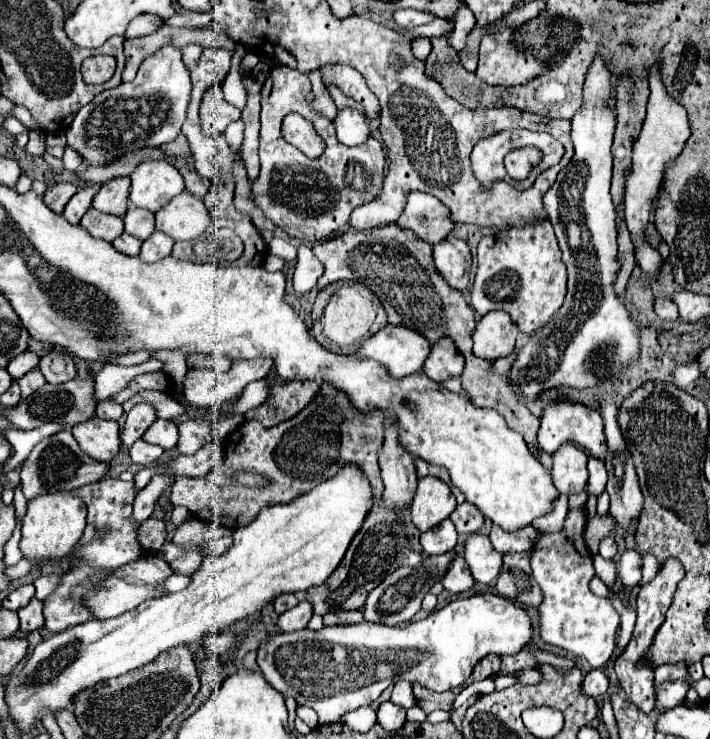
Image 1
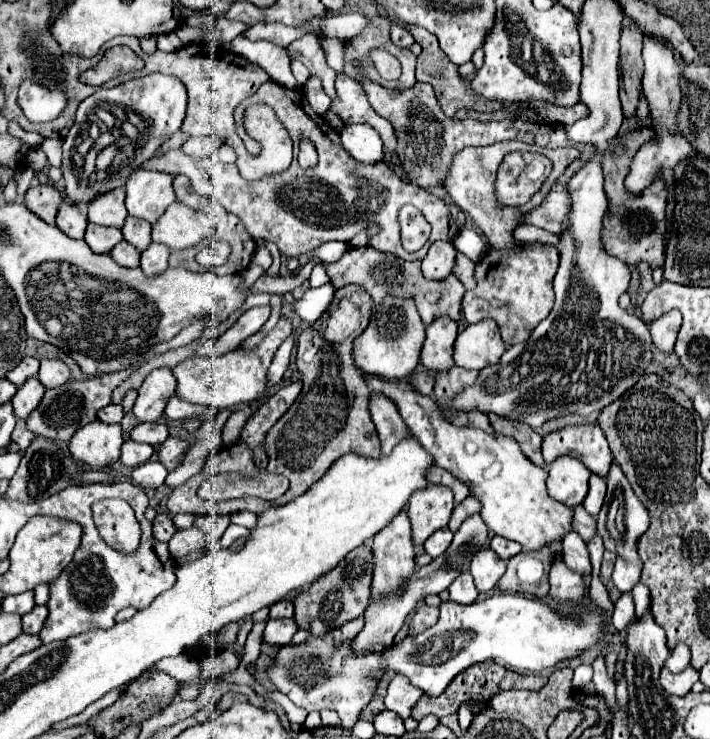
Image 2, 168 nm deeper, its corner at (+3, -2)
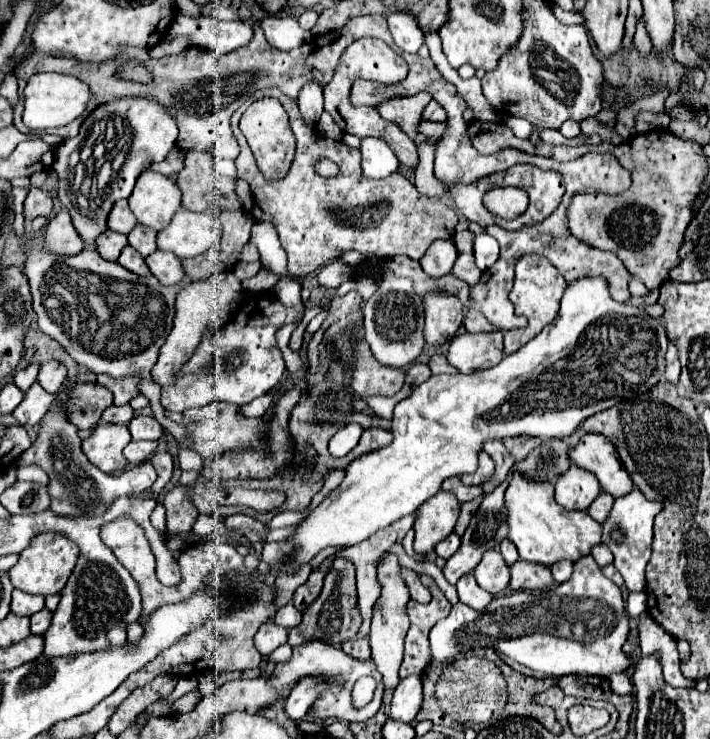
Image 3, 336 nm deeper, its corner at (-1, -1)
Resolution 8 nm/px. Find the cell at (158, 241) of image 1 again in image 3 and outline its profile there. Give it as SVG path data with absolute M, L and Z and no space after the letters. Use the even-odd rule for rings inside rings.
M154 251L148 255L146 265L150 267L150 273L162 283L162 285L176 285L184 279L182 261L176 259L176 255L166 251Z

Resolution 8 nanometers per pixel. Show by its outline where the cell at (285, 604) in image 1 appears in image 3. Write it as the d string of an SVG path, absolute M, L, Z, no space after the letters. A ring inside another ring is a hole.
M288 603L288 605L284 605L284 607L276 613L274 623L280 625L280 627L284 627L284 629L292 629L292 627L296 627L296 625L300 623L300 619L302 619L302 613L300 613L292 603Z

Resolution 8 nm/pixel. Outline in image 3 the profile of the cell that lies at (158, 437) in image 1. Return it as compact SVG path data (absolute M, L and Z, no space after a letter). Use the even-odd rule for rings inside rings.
M138 415L130 421L128 425L130 433L132 433L132 439L134 441L142 441L142 439L160 439L162 437L162 427L160 423L154 419L154 417L144 417L144 415Z

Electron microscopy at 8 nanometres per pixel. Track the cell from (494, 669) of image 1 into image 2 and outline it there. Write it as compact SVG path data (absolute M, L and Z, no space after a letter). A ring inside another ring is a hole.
M486 660L486 662L482 662L482 664L470 666L464 674L458 674L458 676L452 680L450 688L446 688L446 692L442 692L440 696L432 698L432 696L426 696L426 694L424 694L424 696L416 702L416 706L412 708L412 716L414 716L416 720L422 720L426 714L432 712L432 714L436 714L438 718L442 718L442 716L454 714L454 712L460 708L462 702L470 700L477 701L477 699L480 701L480 696L488 700L490 696L494 696L494 688L498 688L498 690L512 690L512 688L540 690L542 684L544 684L544 676L522 676L522 678L518 678L518 674L514 674L512 670L506 670L504 666L500 666L500 664L492 662L492 660Z

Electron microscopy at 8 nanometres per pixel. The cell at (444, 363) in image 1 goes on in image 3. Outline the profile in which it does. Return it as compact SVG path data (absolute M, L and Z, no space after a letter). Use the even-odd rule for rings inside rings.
M446 293L424 295L424 337L430 345L442 345L452 339L464 319L464 305L458 297Z

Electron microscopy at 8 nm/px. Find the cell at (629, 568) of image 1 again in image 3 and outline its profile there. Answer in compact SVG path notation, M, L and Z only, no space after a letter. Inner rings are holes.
M634 487L628 495L614 501L610 517L604 523L602 541L614 553L614 567L620 571L620 575L624 577L626 587L630 591L644 591L644 587L646 587L644 569L646 569L646 565L650 561L650 553L652 553L652 521L660 509L662 509L660 503L650 503L642 495L642 491L638 491Z

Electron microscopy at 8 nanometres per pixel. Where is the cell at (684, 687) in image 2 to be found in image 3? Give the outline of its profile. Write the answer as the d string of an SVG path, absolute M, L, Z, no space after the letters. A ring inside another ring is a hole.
M646 611L638 619L638 629L642 655L658 653L666 683L670 683L672 687L694 687L694 681L686 679L680 671L680 656L674 637L668 631L664 631Z

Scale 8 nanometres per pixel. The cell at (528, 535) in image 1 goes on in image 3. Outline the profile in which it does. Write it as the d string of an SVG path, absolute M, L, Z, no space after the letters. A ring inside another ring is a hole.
M504 539L500 543L500 553L502 553L502 557L504 557L504 561L508 565L512 565L512 563L518 561L518 551L516 551L516 547L514 547L514 543L510 539Z

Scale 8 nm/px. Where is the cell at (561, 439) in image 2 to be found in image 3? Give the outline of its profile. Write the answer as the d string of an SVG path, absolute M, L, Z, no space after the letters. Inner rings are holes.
M586 433L576 447L570 451L570 459L574 465L590 471L600 481L604 493L612 497L622 497L632 491L632 479L624 471L616 447L610 445L608 439L596 433Z

